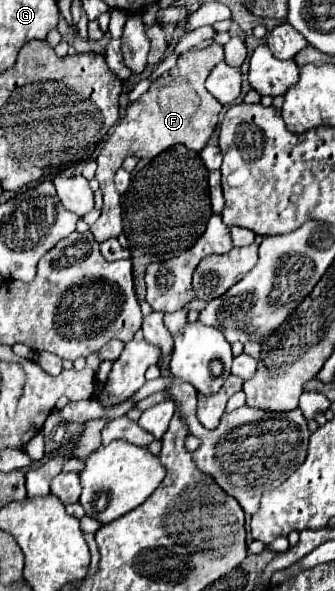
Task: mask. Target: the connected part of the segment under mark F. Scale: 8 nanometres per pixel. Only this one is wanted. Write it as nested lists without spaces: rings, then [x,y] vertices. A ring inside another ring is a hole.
[[[211,44],[203,50],[187,50],[179,56],[177,64],[169,72],[159,76],[139,100],[129,102],[125,118],[115,126],[113,134],[109,136],[109,140],[105,142],[103,150],[97,156],[95,178],[101,184],[103,210],[101,218],[91,226],[91,232],[99,242],[117,238],[123,232],[121,196],[115,188],[114,176],[127,156],[151,160],[153,156],[165,152],[175,144],[185,144],[195,152],[207,146],[219,122],[221,102],[213,94],[209,94],[209,90],[205,88],[205,80],[211,68],[221,60],[223,60],[223,46],[219,44]],[[193,92],[197,92],[197,100],[193,100]]]

